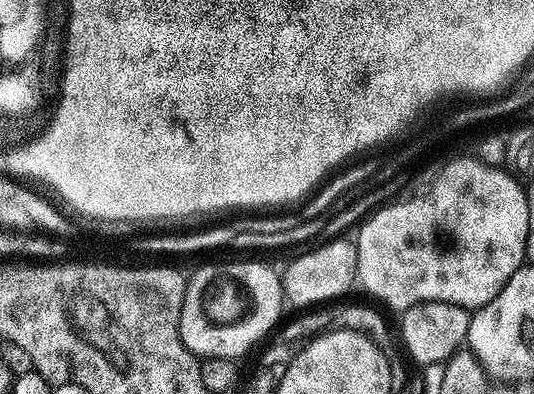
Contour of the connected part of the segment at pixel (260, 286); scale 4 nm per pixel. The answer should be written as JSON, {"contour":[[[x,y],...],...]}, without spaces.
{"contour":[[[230,261],[227,265],[206,265],[189,274],[184,303],[178,316],[180,339],[195,357],[239,359],[261,337],[274,329],[282,313],[282,278],[262,261]]]}

